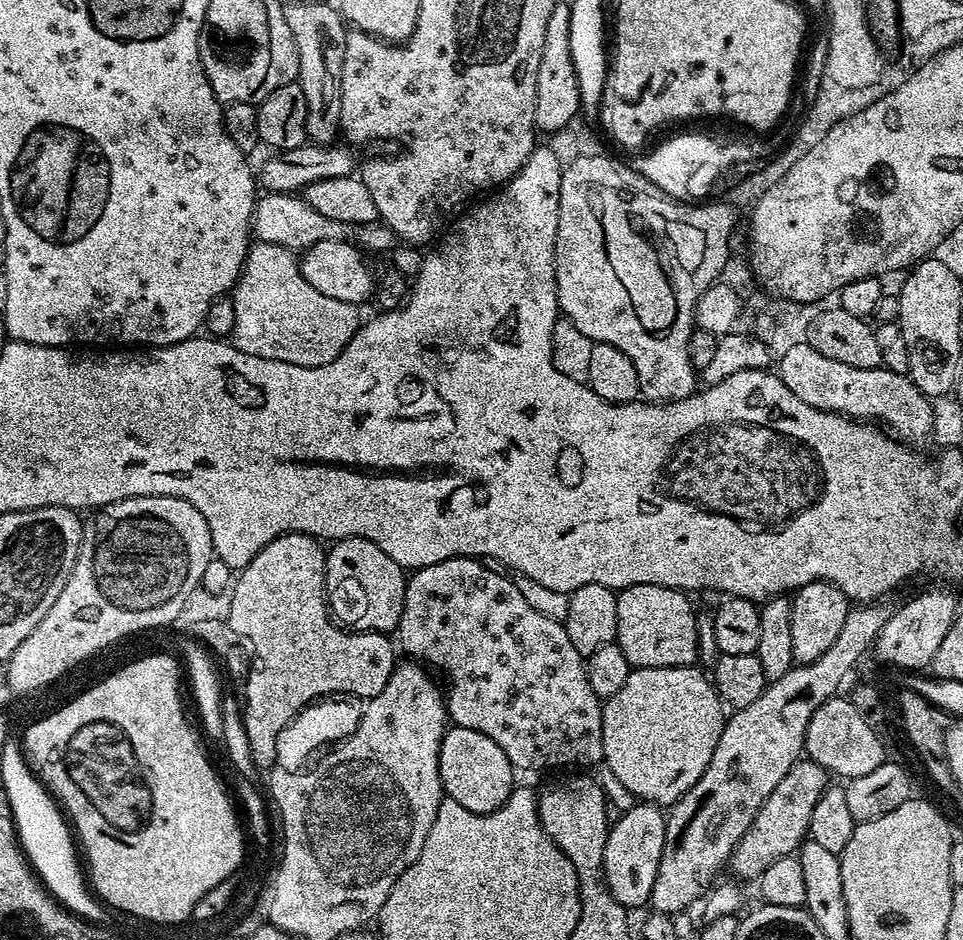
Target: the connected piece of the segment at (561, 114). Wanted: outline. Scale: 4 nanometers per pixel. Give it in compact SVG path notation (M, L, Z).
M561 2L554 6L549 21L546 22L546 42L542 42L542 62L538 62L538 86L534 98L534 118L536 127L541 133L551 134L569 127L575 116L581 115L581 104L579 98L578 76L575 73L574 61L570 54L570 12L571 6L568 2Z

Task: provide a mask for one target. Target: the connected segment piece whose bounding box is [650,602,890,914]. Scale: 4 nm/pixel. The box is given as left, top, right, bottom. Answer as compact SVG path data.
M874 602L869 606L849 607L846 614L846 622L842 626L842 634L834 638L834 646L809 664L796 664L782 678L771 681L764 693L750 706L735 709L725 719L722 738L718 738L718 746L714 746L714 754L710 758L710 766L698 778L694 787L683 796L677 804L667 809L666 842L662 850L662 862L658 866L658 878L654 882L651 907L658 912L677 914L683 908L688 908L696 899L699 901L713 887L716 875L725 871L726 865L732 859L732 852L738 846L738 842L750 830L758 810L774 794L774 786L786 778L788 771L796 765L804 752L804 739L806 730L810 726L810 718L827 700L833 699L836 692L844 684L844 679L852 672L852 667L873 651L876 639L890 615L885 605Z

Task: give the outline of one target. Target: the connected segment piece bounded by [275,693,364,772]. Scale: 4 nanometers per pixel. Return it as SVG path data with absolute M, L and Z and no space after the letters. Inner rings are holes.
M335 693L309 704L279 732L275 743L277 767L291 772L301 771L309 763L308 758L314 752L319 753L352 734L358 728L363 713L363 699L356 695Z

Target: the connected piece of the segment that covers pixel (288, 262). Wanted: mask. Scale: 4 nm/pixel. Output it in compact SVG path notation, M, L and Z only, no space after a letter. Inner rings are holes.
M255 241L231 293L234 326L230 342L244 354L313 368L333 361L362 323L361 309L319 294L301 274L295 253L274 243Z

